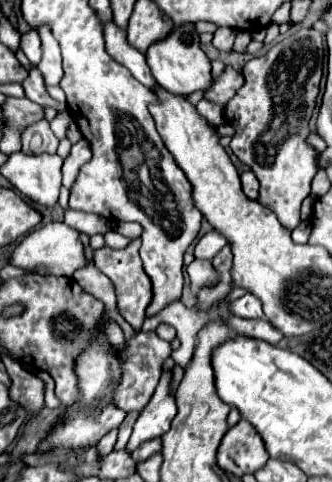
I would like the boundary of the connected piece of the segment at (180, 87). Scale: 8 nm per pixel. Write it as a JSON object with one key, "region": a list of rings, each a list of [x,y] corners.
{"region":[[[186,22],[186,24],[180,24],[180,26],[174,26],[174,30],[154,42],[148,50],[146,50],[146,58],[148,58],[148,66],[152,70],[152,76],[154,80],[166,88],[168,92],[174,92],[174,94],[182,94],[182,96],[188,96],[192,94],[194,90],[200,90],[200,88],[208,88],[210,82],[212,82],[212,76],[210,76],[210,58],[206,56],[206,52],[200,48],[200,32],[196,32],[194,24],[192,22]]]}

